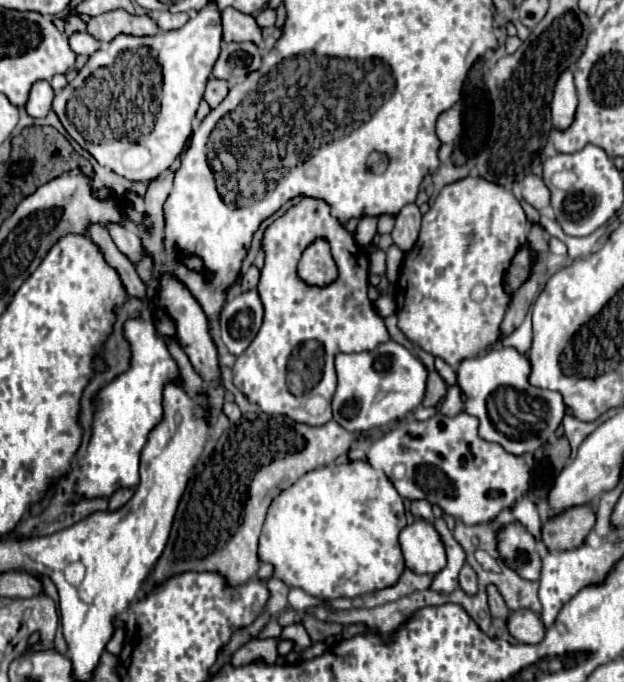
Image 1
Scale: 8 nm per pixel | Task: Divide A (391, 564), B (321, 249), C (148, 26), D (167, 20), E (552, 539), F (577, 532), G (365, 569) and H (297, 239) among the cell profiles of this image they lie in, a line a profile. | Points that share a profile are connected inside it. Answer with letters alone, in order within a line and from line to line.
A G
B
C
D
E F
H

